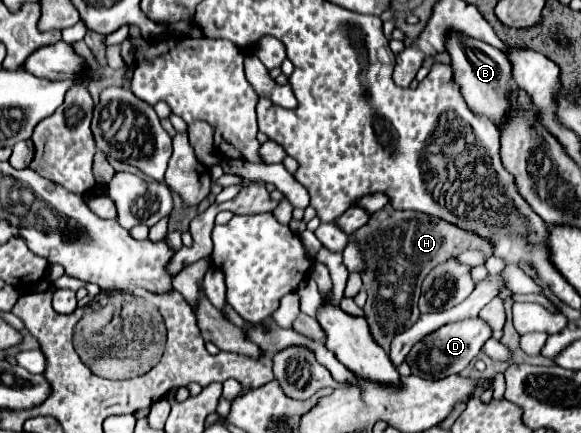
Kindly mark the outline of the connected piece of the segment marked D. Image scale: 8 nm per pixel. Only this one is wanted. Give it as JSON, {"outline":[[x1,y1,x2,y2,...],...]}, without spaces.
{"outline":[[466,318,460,322,450,322,438,328,436,332,422,338,406,356,406,364,412,368,412,374,422,378,444,378,450,374,460,374,482,350,486,340,492,336,492,328,480,318]]}

